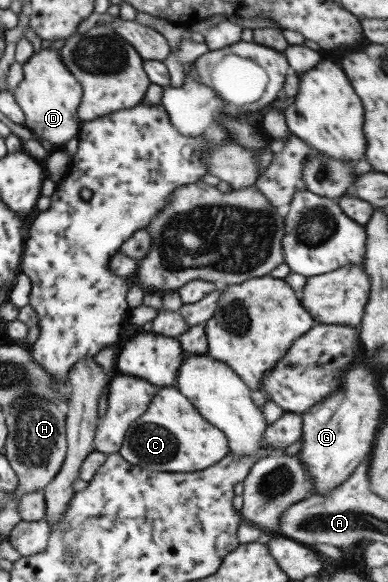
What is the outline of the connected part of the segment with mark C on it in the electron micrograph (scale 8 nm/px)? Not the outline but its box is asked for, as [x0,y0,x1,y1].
[119,388,228,473]

